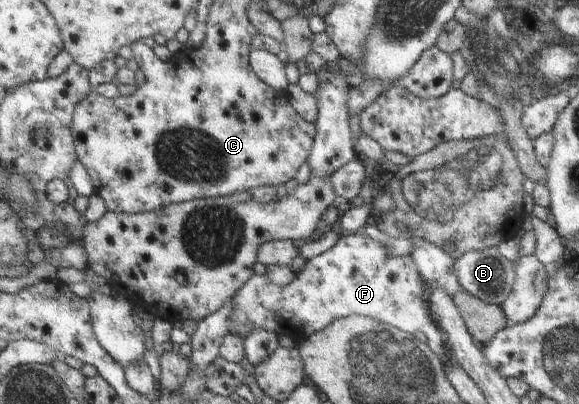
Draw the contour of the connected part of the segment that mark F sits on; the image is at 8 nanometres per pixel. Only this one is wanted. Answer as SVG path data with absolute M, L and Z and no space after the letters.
M340 233L339 241L329 250L306 262L306 266L297 278L284 287L277 286L267 276L255 275L235 296L235 312L230 333L241 335L245 339L256 327L274 330L278 334L302 340L306 336L328 329L341 319L353 315L373 319L375 322L394 329L418 335L425 339L433 354L439 357L443 368L450 358L444 344L444 334L434 325L427 310L426 284L421 280L408 254L402 257L388 257L384 248L372 238L362 233Z

